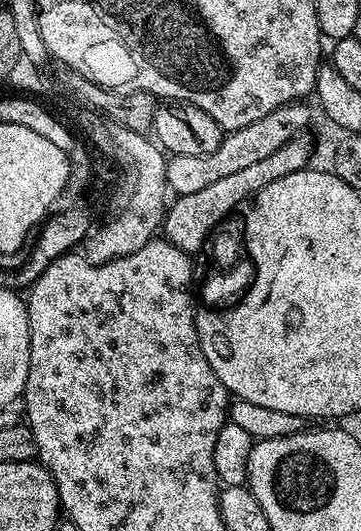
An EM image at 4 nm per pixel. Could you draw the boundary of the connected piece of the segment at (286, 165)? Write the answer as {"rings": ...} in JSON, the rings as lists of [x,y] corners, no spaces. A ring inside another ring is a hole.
{"rings":[[[299,136],[288,140],[284,148],[276,148],[272,156],[267,156],[257,164],[244,168],[241,172],[235,172],[229,176],[223,176],[208,184],[208,188],[200,188],[200,192],[188,192],[177,195],[165,209],[164,237],[176,248],[180,248],[185,254],[194,256],[205,247],[206,237],[216,227],[231,217],[243,204],[250,201],[250,197],[260,188],[268,188],[272,180],[280,180],[280,176],[292,176],[292,172],[300,172],[310,165],[312,142],[306,136]]]}

